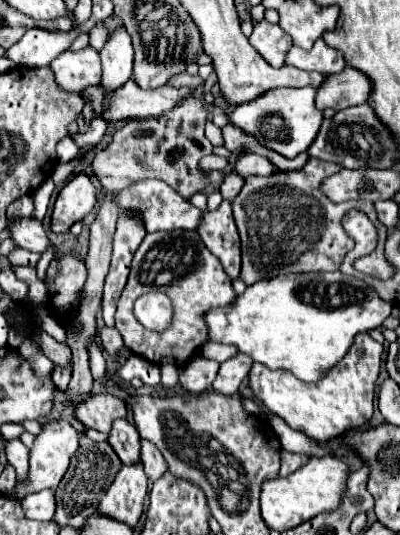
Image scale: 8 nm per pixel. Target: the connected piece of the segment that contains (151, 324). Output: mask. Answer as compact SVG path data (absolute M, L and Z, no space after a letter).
M146 293L134 303L136 319L150 331L164 331L172 325L172 301L166 293Z

